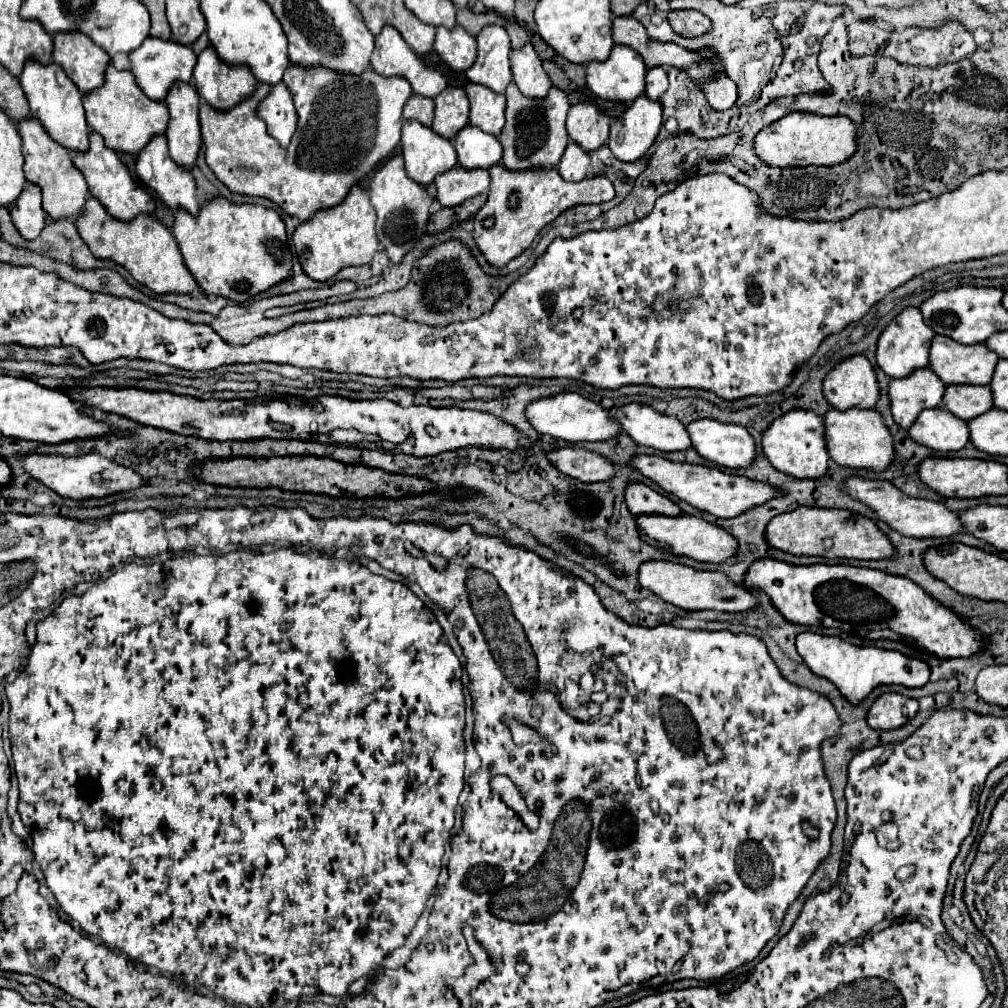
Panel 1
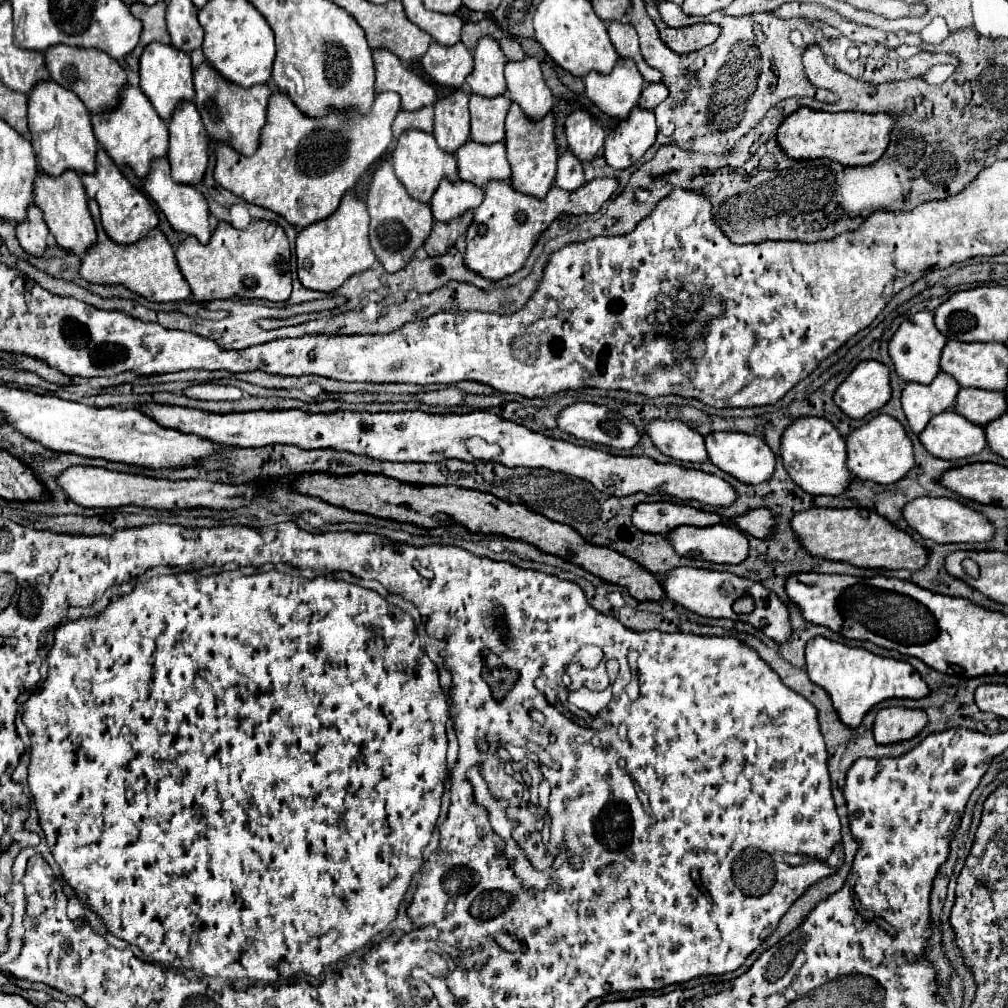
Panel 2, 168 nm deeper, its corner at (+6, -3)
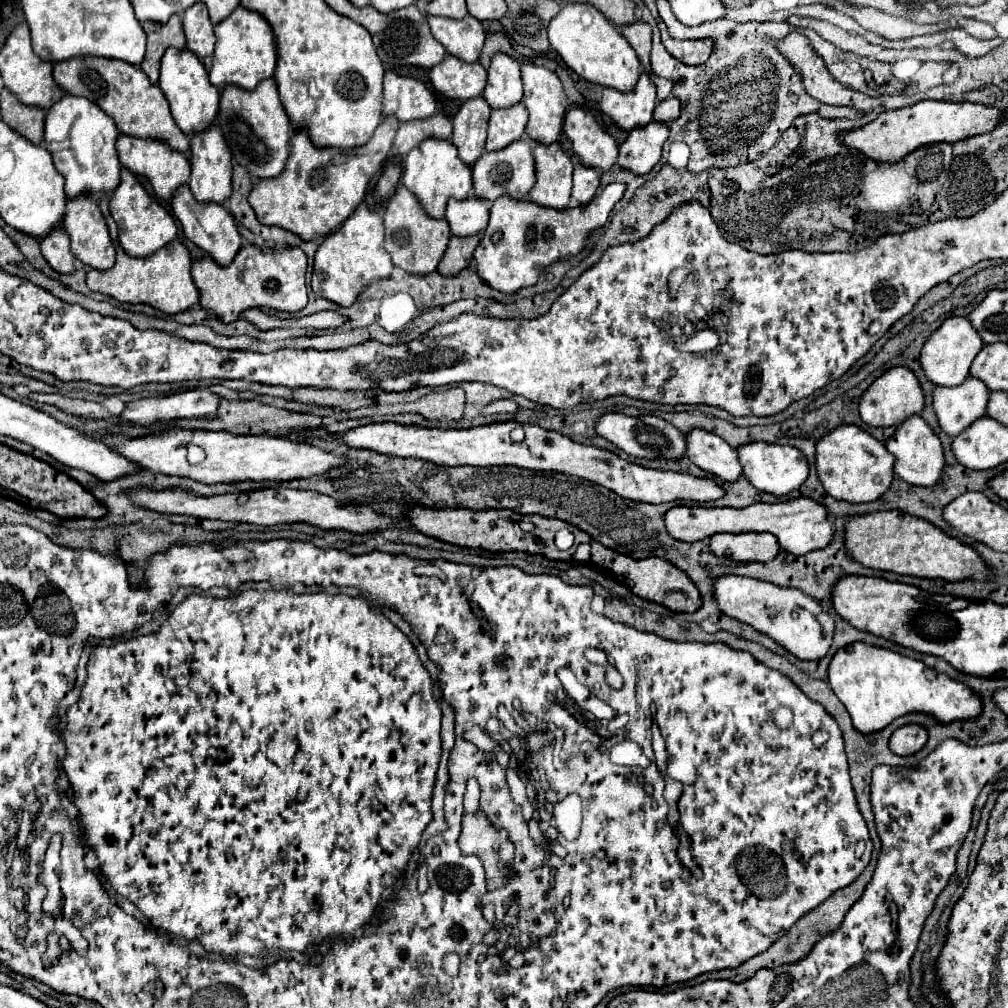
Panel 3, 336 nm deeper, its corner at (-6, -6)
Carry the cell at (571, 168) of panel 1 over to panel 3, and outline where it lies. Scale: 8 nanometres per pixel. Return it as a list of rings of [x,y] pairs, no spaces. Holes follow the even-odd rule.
[[[586,165],[574,167],[574,187],[572,187],[574,203],[584,205],[596,195],[598,185],[600,185],[600,175],[602,175],[600,169],[592,169]]]

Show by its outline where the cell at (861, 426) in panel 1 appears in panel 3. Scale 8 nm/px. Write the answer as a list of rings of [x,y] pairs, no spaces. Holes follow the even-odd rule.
[[[920,415],[908,417],[900,427],[896,427],[894,435],[884,441],[886,449],[894,455],[894,477],[906,481],[908,485],[936,485],[942,477],[944,467],[944,455],[940,439],[932,433],[932,429],[926,425],[926,421]]]

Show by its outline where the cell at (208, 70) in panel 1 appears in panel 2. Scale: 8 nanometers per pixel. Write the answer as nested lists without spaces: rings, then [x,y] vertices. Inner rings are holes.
[[[202,64],[194,70],[194,86],[194,106],[202,116],[208,136],[218,142],[226,142],[230,148],[238,150],[244,156],[252,156],[260,144],[260,130],[266,124],[266,104],[272,96],[272,88],[268,84],[250,88],[236,86],[222,78],[210,64]]]

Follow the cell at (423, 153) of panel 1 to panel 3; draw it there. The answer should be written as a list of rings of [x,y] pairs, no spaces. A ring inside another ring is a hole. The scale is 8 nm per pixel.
[[[424,139],[418,147],[414,147],[407,154],[403,162],[402,183],[418,197],[424,211],[430,217],[444,217],[446,201],[450,197],[454,199],[466,199],[472,191],[472,171],[468,165],[464,165],[458,159],[456,147],[446,139]]]

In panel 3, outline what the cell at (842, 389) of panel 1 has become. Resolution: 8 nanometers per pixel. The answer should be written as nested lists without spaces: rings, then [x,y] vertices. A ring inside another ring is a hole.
[[[892,367],[884,371],[860,397],[860,417],[870,427],[890,427],[900,425],[910,415],[920,413],[924,407],[924,395],[916,375],[908,367]]]

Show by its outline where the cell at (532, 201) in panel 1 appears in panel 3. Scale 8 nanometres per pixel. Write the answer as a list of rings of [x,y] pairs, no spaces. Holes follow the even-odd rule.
[[[610,183],[590,203],[568,209],[542,207],[528,199],[508,199],[508,195],[500,195],[500,199],[492,201],[488,227],[474,251],[480,279],[502,293],[516,293],[522,287],[534,285],[550,263],[582,251],[590,231],[608,221],[610,211],[622,199],[624,191],[624,183]]]

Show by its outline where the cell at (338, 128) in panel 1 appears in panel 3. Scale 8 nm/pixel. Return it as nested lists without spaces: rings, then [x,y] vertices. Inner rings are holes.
[[[388,115],[376,127],[372,139],[366,145],[352,147],[352,149],[316,147],[310,141],[310,135],[306,131],[306,127],[294,129],[294,133],[290,137],[290,155],[288,155],[288,161],[284,165],[284,171],[278,177],[272,177],[272,179],[258,179],[252,185],[252,191],[248,195],[248,201],[254,207],[258,221],[264,223],[264,225],[284,227],[284,229],[300,235],[304,241],[310,241],[316,235],[328,235],[330,231],[338,229],[346,221],[346,217],[358,207],[358,203],[364,200],[370,179],[378,171],[382,170],[386,157],[392,151],[392,145],[394,145],[394,137],[396,137],[398,127],[400,127],[398,119],[394,115]]]

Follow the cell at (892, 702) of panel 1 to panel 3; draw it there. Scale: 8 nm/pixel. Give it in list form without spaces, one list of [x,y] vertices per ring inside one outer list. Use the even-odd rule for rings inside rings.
[[[904,725],[890,737],[890,749],[896,755],[918,753],[928,741],[928,731],[922,725]]]

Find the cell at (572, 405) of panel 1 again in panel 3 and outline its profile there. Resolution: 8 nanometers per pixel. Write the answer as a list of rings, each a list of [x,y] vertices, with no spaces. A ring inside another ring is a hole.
[[[606,413],[596,419],[594,429],[600,437],[612,441],[616,447],[620,447],[624,453],[632,457],[646,457],[646,459],[656,459],[656,457],[666,457],[666,459],[678,459],[684,455],[684,435],[676,431],[670,423],[666,423],[660,417],[654,415],[642,415],[642,417],[628,417],[622,413]]]

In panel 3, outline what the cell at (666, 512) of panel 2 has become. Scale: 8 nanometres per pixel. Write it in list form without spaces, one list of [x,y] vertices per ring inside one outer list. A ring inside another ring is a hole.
[[[800,497],[800,499],[790,499],[782,503],[756,503],[746,509],[730,509],[730,507],[672,507],[664,515],[664,525],[668,535],[672,535],[678,541],[694,543],[700,539],[706,539],[714,533],[772,533],[778,539],[778,545],[782,551],[792,553],[792,555],[804,555],[814,549],[822,549],[832,541],[832,523],[828,521],[828,513],[820,503]]]

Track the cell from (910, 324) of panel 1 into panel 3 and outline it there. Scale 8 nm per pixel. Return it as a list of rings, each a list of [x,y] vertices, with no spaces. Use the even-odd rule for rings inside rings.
[[[948,317],[944,323],[928,337],[920,351],[920,365],[928,381],[940,387],[956,387],[970,375],[972,359],[978,355],[980,347],[984,343],[980,341],[980,335],[972,331],[972,325],[968,325],[966,317]]]

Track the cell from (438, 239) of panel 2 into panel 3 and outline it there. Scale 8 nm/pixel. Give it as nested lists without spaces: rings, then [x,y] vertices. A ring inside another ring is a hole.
[[[470,235],[470,237],[450,237],[450,243],[446,247],[446,253],[438,265],[440,275],[456,275],[460,267],[466,267],[472,259],[472,253],[480,241],[480,235]]]

